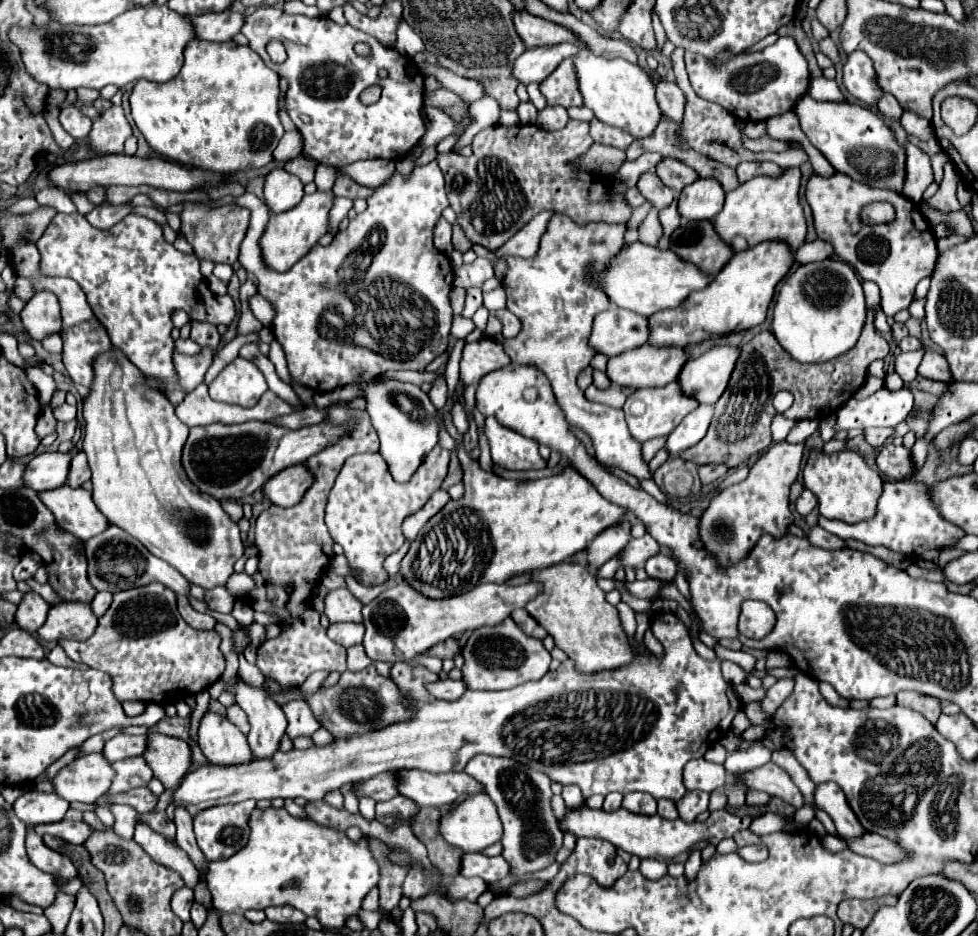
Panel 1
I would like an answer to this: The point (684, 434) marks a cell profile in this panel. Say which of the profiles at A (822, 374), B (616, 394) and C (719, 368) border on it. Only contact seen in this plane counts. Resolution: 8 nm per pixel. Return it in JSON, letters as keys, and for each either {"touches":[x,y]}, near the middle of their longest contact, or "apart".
{"A":{"touches":[703,436]},"B":"apart","C":{"touches":[705,404]}}

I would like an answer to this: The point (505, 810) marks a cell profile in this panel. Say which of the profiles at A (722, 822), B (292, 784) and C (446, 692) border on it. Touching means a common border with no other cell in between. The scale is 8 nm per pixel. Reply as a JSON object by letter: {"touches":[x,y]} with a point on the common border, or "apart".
{"A":{"touches":[558,827]},"B":{"touches":[514,760]},"C":"apart"}

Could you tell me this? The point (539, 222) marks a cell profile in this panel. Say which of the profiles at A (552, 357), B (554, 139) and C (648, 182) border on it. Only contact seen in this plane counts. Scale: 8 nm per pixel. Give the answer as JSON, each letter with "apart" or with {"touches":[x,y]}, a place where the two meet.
{"A":{"touches":[539,243]},"B":{"touches":[525,224]},"C":"apart"}

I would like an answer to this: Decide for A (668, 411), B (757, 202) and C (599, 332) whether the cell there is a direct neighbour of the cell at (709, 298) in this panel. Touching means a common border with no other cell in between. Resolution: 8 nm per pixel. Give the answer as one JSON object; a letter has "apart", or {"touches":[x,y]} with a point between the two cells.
{"A":"apart","B":{"touches":[767,241]},"C":{"touches":[647,330]}}

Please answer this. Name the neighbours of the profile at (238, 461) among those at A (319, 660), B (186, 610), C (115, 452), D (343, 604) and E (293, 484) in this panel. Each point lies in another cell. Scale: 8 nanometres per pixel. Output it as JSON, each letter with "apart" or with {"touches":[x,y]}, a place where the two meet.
{"A":{"touches":[334,441]},"B":"apart","C":{"touches":[187,476]},"D":"apart","E":{"touches":[279,471]}}

